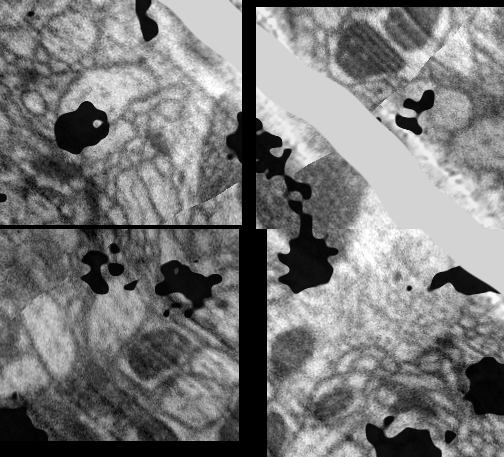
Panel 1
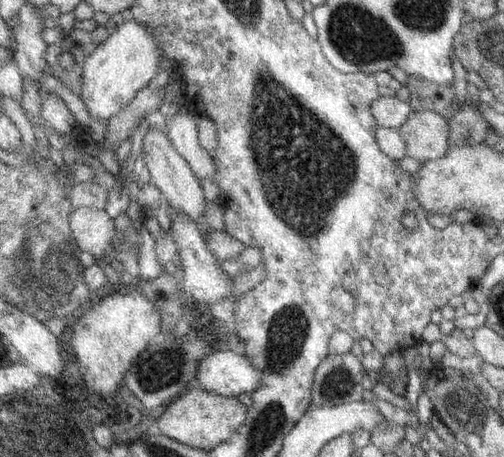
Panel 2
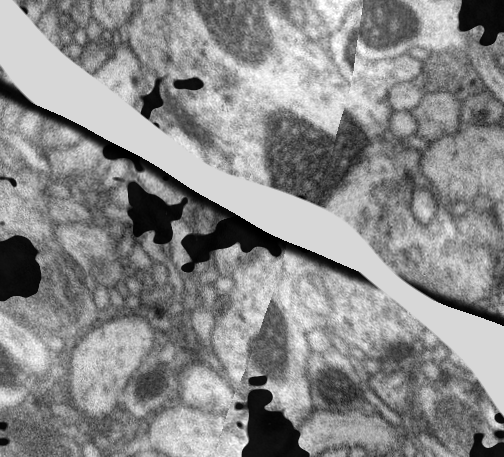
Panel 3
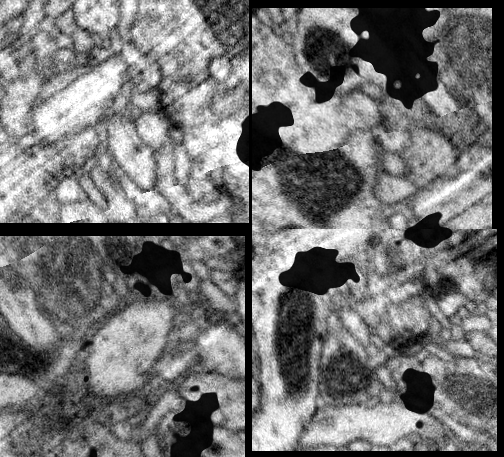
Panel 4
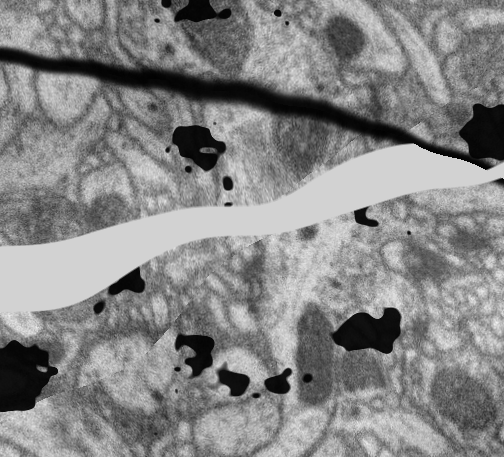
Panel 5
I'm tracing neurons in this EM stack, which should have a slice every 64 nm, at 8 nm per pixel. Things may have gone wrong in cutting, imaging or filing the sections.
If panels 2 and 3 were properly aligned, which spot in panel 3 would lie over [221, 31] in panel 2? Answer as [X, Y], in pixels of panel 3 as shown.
[208, 56]

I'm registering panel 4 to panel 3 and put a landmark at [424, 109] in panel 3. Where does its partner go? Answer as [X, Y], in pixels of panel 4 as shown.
[420, 149]

